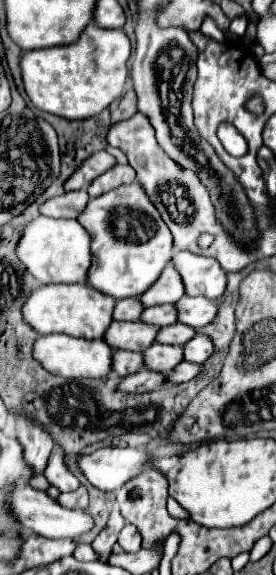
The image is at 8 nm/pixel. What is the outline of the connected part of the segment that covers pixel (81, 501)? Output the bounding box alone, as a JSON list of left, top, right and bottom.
[58,486,88,510]

